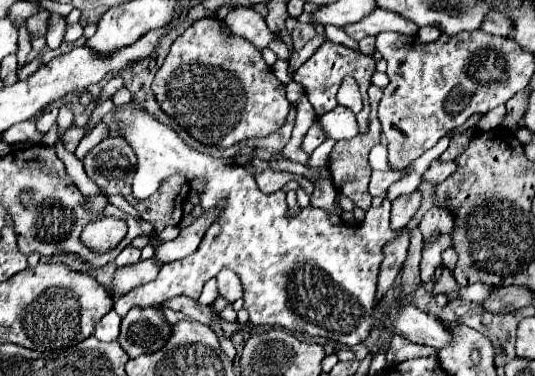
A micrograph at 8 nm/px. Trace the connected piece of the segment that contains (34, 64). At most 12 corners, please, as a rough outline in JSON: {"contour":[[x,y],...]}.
{"contour":[[41,55],[17,67],[17,77],[27,79],[37,67],[41,67]]}

